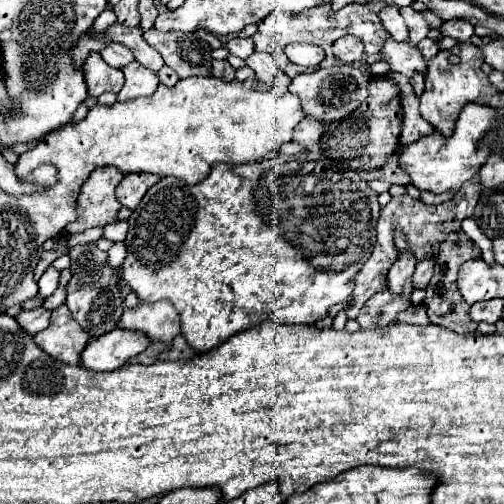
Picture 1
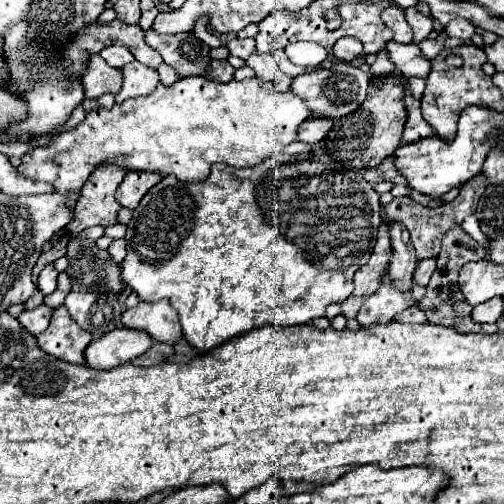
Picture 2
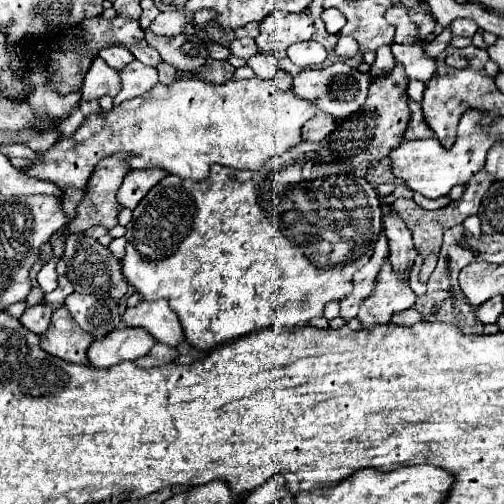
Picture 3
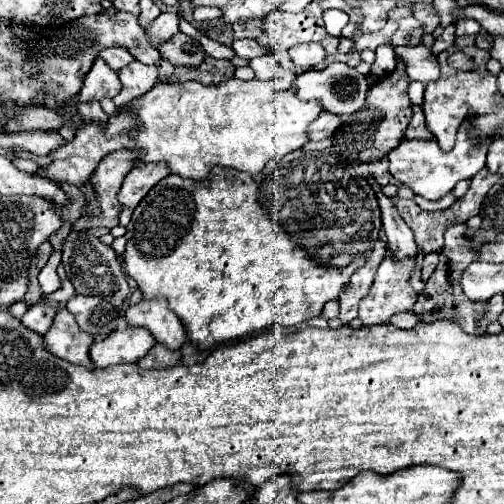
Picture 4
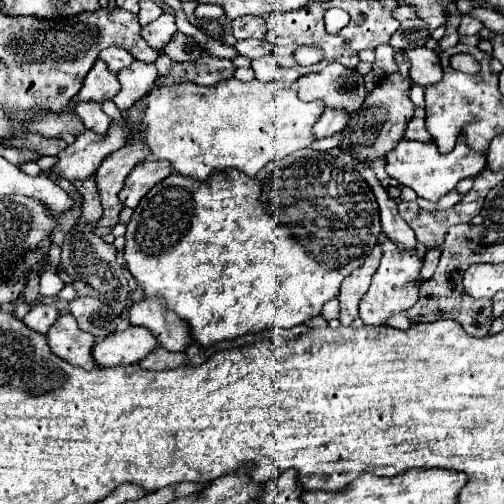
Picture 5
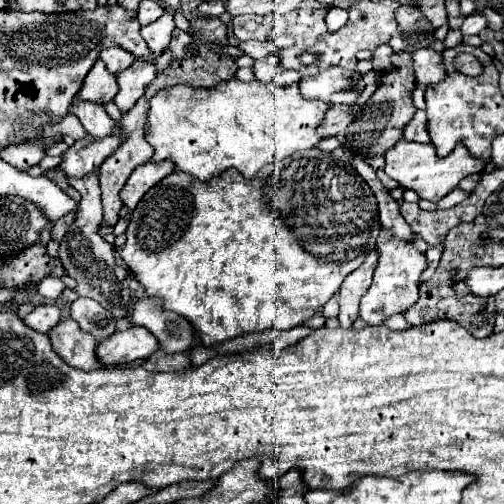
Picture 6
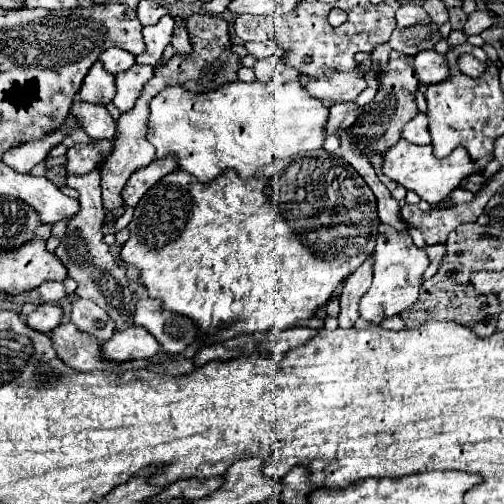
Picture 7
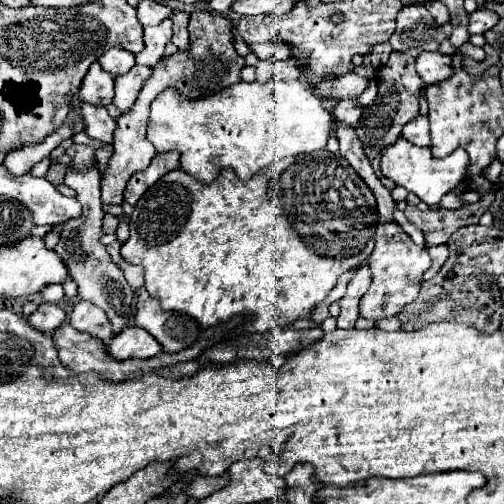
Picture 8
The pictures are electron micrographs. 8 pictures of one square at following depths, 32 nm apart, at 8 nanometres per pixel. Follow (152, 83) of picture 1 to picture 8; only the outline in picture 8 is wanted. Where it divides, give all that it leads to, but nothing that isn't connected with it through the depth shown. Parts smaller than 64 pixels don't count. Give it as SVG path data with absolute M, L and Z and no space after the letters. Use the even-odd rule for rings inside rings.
M134 66L128 74L122 74L122 76L116 76L114 80L114 106L120 110L120 112L128 112L132 108L132 104L136 102L138 94L140 94L140 88L144 84L144 80L152 74L152 68L150 66Z

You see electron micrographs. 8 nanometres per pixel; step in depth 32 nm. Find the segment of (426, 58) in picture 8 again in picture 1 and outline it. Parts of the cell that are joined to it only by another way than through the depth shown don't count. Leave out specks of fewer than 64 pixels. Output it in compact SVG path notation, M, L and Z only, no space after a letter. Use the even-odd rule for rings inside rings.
M390 38L390 40L386 40L386 44L378 56L384 58L392 66L392 70L404 74L406 78L414 76L416 72L426 74L426 70L428 70L428 62L424 60L422 52L408 42L400 44Z

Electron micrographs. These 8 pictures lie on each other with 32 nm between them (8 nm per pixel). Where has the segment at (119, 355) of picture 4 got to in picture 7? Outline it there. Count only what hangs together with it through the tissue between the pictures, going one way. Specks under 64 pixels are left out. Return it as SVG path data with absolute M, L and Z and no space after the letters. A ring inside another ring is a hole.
M128 326L126 330L120 330L110 340L106 340L102 344L102 352L108 360L126 362L156 356L160 352L160 344L146 328Z

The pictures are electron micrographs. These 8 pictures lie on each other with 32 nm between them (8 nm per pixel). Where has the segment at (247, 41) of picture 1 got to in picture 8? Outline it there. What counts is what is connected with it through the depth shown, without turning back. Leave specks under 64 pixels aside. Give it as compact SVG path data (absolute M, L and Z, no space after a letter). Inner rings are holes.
M264 42L264 44L250 44L252 46L252 52L260 58L260 60L264 60L264 58L270 58L272 54L274 54L274 50L276 50L276 42Z

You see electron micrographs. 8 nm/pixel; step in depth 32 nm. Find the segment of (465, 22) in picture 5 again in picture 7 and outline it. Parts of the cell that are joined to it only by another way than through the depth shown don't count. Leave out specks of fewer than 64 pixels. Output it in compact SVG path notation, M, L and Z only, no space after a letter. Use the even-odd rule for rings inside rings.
M476 10L476 12L472 12L472 16L468 18L468 22L466 22L466 26L464 26L464 32L466 32L466 34L480 34L480 32L488 30L492 24L494 24L494 16L492 16L492 14L488 14L486 10L484 10L484 12Z

